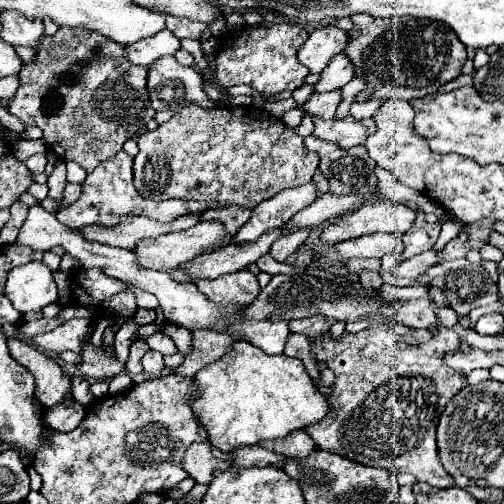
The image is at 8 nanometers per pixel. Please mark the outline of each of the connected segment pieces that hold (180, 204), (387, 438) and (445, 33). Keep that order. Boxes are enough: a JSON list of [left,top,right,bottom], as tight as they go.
[[56,151,210,229],[304,325,468,489],[342,15,468,99]]

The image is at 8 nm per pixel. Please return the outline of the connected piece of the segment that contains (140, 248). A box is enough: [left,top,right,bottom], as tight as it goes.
[134,221,234,271]

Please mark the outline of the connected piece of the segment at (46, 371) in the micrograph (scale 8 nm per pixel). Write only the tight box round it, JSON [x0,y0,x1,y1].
[8,337,72,409]

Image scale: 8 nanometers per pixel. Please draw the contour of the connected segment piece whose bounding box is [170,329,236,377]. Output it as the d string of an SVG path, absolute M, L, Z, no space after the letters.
M192 331L192 351L184 357L184 363L178 369L172 369L170 373L182 375L182 377L192 377L198 369L204 365L216 361L226 353L226 349L232 347L236 339L226 333L212 333L212 331Z

